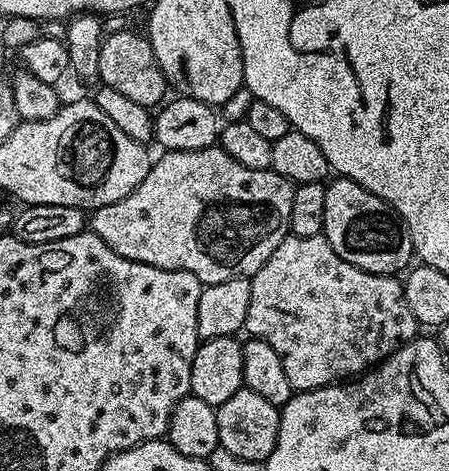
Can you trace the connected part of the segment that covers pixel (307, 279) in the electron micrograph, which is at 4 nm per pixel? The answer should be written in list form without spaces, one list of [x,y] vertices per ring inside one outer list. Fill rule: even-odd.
[[[288,235],[277,247],[277,251],[273,251],[273,255],[269,255],[269,259],[265,259],[263,266],[255,272],[254,277],[250,278],[250,283],[251,294],[249,295],[246,332],[251,332],[250,336],[256,341],[269,343],[269,347],[273,347],[273,351],[277,351],[277,355],[281,359],[281,368],[284,369],[291,388],[295,391],[319,389],[323,385],[334,385],[344,379],[358,378],[378,365],[379,362],[384,361],[390,353],[397,352],[402,345],[412,341],[421,329],[419,321],[413,315],[413,311],[409,311],[409,303],[405,303],[403,283],[398,276],[386,273],[370,273],[361,267],[353,267],[353,263],[341,259],[341,255],[337,255],[337,251],[333,251],[333,247],[322,235],[318,237],[293,237]]]

